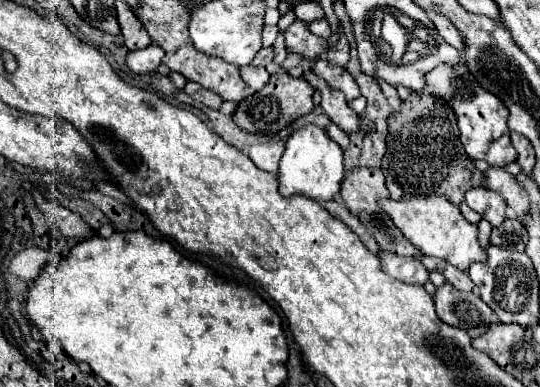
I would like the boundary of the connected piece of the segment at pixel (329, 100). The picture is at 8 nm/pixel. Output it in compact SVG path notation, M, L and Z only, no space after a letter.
M305 60L303 62L303 72L305 72L307 80L321 92L321 108L325 110L329 120L333 124L337 124L341 130L345 130L347 134L359 132L359 116L349 108L345 96L339 90L327 88L327 84L323 84L317 76L313 76L311 68L313 68L313 62Z

